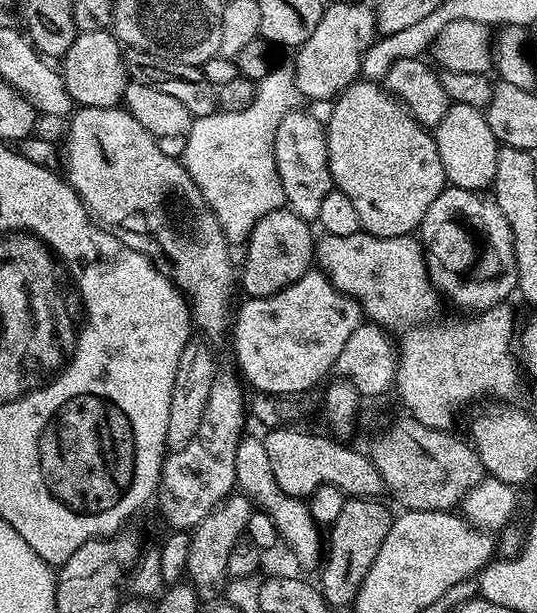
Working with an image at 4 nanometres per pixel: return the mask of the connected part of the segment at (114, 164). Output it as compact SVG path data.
M84 106L69 115L64 139L64 177L80 200L86 205L91 219L115 231L127 230L130 234L151 234L162 249L170 265L169 277L190 303L193 325L207 339L227 333L232 318L230 297L236 294L236 266L230 263L231 243L227 242L220 224L208 208L204 196L177 157L161 150L159 139L140 124L129 110L118 106L92 108Z

